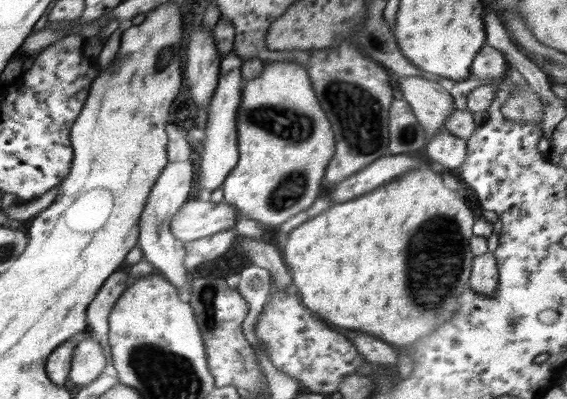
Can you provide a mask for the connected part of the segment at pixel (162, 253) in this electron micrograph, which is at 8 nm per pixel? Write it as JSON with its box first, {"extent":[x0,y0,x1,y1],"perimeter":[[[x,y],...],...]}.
{"extent":[138,161,193,290],"perimeter":[[[191,161],[168,162],[155,181],[155,185],[151,187],[151,192],[139,219],[138,245],[143,252],[143,259],[151,262],[163,277],[176,286],[177,290],[187,287],[191,276],[184,265],[186,256],[184,243],[175,238],[169,228],[171,228],[173,216],[186,204],[187,196],[191,192],[191,182],[193,182]]]}

